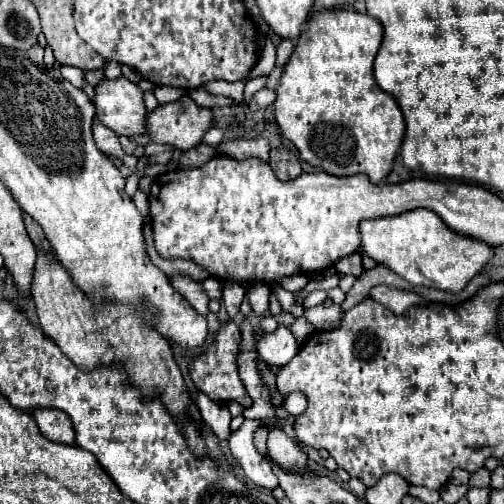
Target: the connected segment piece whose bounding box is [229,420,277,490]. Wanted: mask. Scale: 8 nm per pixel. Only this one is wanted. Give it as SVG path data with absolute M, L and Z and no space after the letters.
M245 420L239 430L231 432L229 450L253 484L273 490L277 486L277 476L273 476L269 464L265 462L265 458L261 458L253 444L253 432L257 430L257 426L257 420Z

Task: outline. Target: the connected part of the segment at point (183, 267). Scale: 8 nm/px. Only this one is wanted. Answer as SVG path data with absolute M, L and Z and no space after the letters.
M145 226L145 242L147 242L147 250L149 250L149 258L151 262L161 268L167 276L177 276L177 274L185 274L185 276L193 276L193 278L205 278L205 270L197 268L197 264L189 262L189 260L161 260L153 248L153 236L151 236L151 226Z

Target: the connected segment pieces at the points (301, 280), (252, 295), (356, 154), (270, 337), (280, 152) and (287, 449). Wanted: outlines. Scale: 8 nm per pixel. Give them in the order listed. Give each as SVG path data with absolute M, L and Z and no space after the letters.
M291 276L289 280L281 280L281 286L285 286L287 288L287 292L291 292L291 294L297 294L299 290L303 290L305 288L305 284L309 282L309 278L307 276Z
M253 284L253 288L247 290L247 298L249 298L251 310L257 316L269 314L269 286L267 284Z
M345 8L313 12L307 20L305 34L299 36L293 54L283 70L273 110L275 122L281 134L297 146L301 158L307 164L325 170L327 174L365 174L369 180L381 182L393 168L393 158L405 134L405 122L395 98L383 92L373 78L373 60L377 56L381 40L383 26L377 18Z
M279 326L273 334L265 334L257 344L259 358L269 366L287 364L297 354L297 350L299 350L299 342L285 326Z
M285 146L271 150L269 164L271 164L275 176L281 178L281 180L297 178L297 176L303 172L303 170L301 170L301 164L299 164L299 160L297 160L297 156L295 156L289 148L285 148Z
M271 428L267 440L267 454L271 460L279 462L287 470L301 472L301 468L307 466L307 456L295 446L295 440L275 428Z

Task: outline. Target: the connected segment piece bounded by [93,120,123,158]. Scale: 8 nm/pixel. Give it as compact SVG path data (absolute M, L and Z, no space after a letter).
M99 120L93 122L93 138L95 138L97 148L99 148L101 152L123 158L123 150L121 150L121 144L119 144L119 136L117 136L113 130L105 128Z

